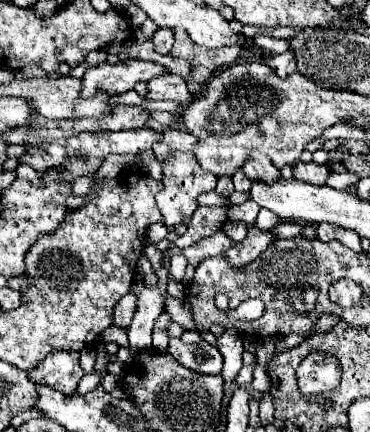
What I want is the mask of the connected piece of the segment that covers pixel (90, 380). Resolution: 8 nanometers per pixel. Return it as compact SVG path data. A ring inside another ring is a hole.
M93 371L91 375L85 375L81 381L79 381L79 387L77 387L77 393L79 395L85 395L85 393L89 393L89 391L93 391L93 387L97 389L97 385L101 383L101 379L105 377L105 373L101 375L99 371Z

